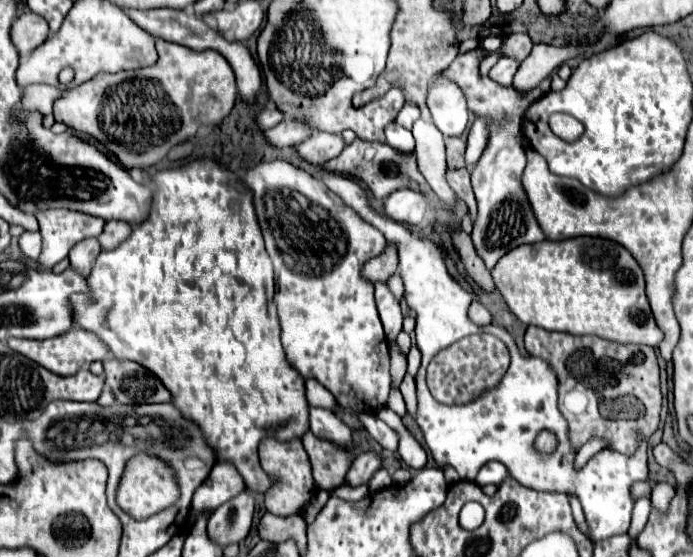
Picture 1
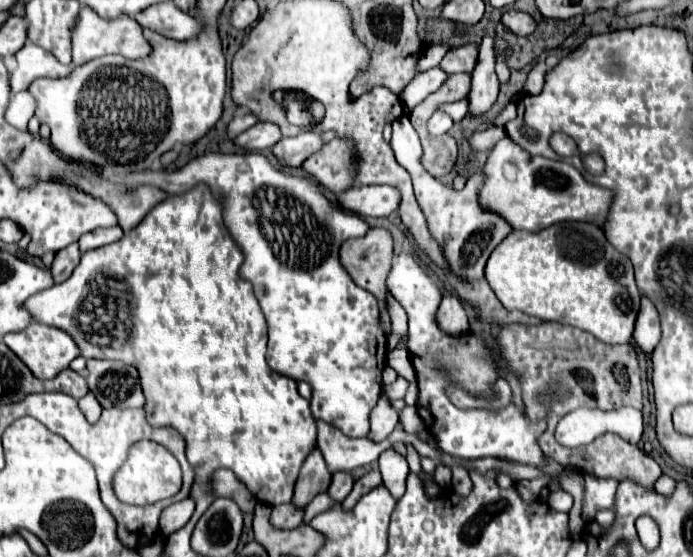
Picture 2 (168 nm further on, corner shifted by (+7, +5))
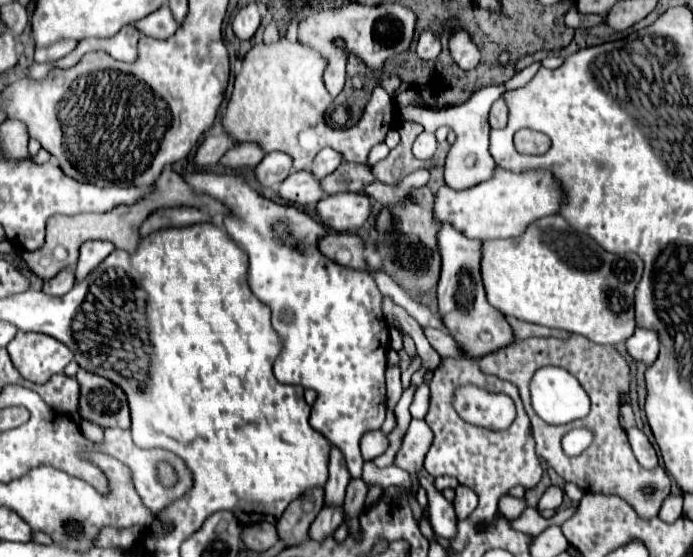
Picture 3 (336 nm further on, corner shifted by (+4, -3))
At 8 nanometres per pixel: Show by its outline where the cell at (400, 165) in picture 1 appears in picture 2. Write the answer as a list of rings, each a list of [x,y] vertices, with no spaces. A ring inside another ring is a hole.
[[[333,138],[319,152],[309,156],[301,166],[307,176],[321,184],[321,188],[339,196],[349,186],[353,186],[353,160],[351,144],[347,140]]]

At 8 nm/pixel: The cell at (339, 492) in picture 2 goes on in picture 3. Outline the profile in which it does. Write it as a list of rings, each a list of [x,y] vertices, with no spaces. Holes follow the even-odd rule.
[[[324,506],[322,512],[316,516],[314,524],[310,526],[310,538],[324,540],[330,536],[340,524],[344,522],[344,508],[342,506]]]

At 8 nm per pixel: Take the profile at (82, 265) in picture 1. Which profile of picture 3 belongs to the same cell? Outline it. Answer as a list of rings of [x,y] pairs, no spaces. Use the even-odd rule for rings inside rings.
[[[66,266],[62,272],[58,272],[52,280],[44,282],[44,292],[52,294],[52,296],[64,296],[66,292],[72,290],[74,286],[74,266]]]

